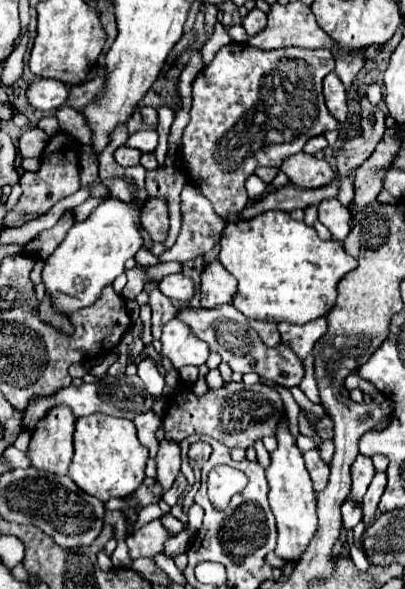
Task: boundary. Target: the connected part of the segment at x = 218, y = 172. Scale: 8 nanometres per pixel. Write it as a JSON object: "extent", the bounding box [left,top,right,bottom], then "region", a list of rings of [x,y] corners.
{"extent":[177,43,343,217],"region":[[[245,43],[221,47],[213,61],[205,65],[193,81],[193,105],[189,111],[191,119],[181,137],[181,155],[177,161],[183,167],[187,181],[199,187],[213,205],[223,203],[225,217],[227,213],[241,213],[249,203],[245,179],[253,175],[257,167],[279,167],[283,159],[299,153],[311,137],[343,129],[343,123],[335,121],[335,117],[327,113],[325,97],[321,91],[323,77],[333,69],[335,59],[327,49],[287,47],[259,51]]]}

